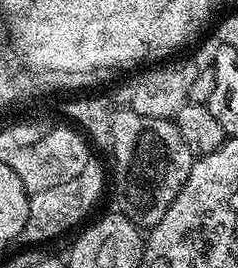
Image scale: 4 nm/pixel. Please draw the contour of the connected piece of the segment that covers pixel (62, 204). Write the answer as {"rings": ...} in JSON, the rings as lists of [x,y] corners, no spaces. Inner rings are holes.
{"rings":[[[92,160],[84,164],[84,169],[76,176],[72,176],[72,180],[66,181],[65,184],[56,184],[56,188],[48,188],[44,192],[31,194],[28,220],[24,220],[24,228],[18,233],[17,241],[23,242],[26,246],[38,246],[41,242],[50,242],[53,238],[68,233],[73,226],[81,227],[95,213],[94,205],[101,200],[102,189],[105,186],[107,189],[107,171],[105,174],[98,160]]]}

